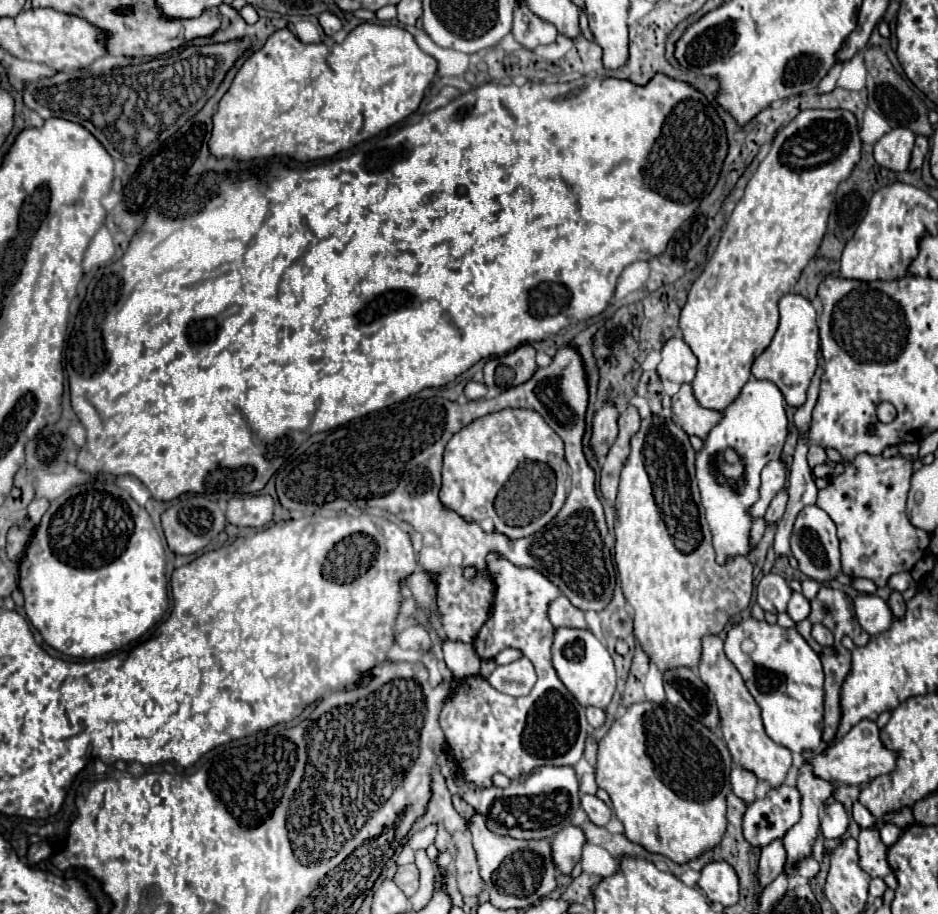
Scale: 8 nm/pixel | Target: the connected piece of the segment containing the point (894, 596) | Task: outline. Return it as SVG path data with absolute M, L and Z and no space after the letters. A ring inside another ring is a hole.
M893 591L887 603L889 603L889 607L891 607L893 619L901 619L901 617L903 617L903 613L905 613L905 601L903 601L901 593L899 593L899 591Z

